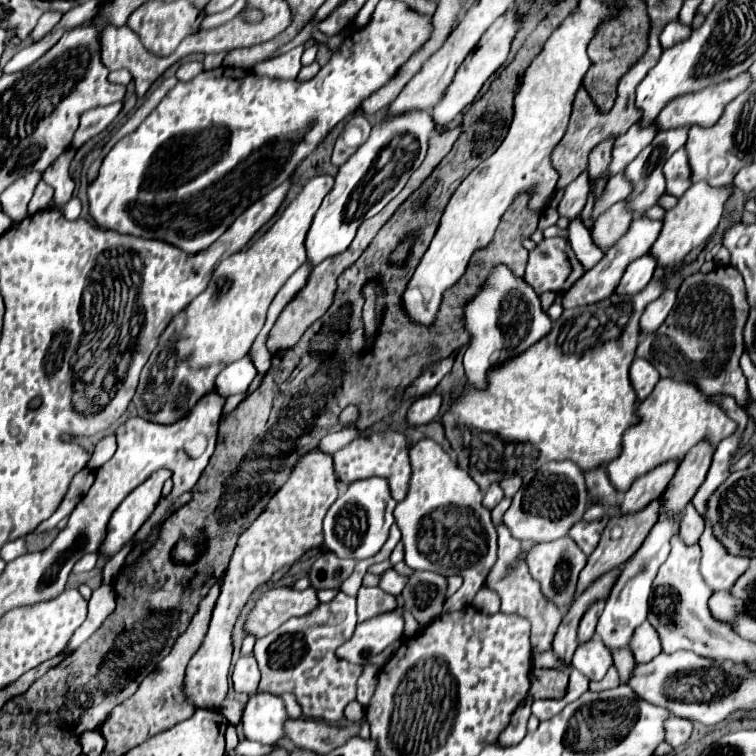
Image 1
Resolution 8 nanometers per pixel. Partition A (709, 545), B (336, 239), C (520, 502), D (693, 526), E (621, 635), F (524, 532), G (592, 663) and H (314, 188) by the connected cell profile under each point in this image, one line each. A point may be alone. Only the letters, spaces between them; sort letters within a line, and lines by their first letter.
A
B
C F
D
E
G
H

